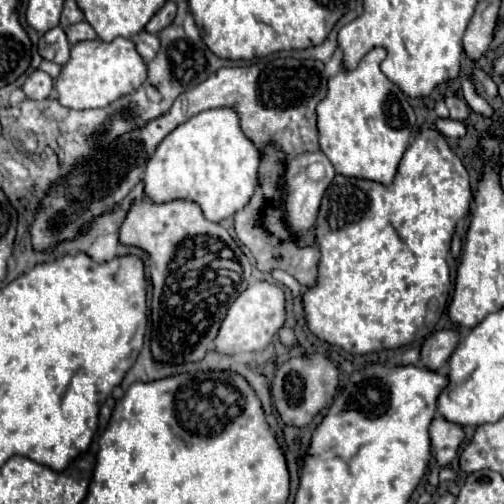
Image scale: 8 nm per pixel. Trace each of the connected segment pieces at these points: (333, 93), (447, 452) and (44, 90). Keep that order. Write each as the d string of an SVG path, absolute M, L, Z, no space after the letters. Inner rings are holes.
M373 48L355 70L341 70L329 80L329 92L317 106L321 152L329 158L335 172L379 184L393 182L399 160L415 130L415 114L407 96L379 68L385 54L383 48Z
M439 414L433 418L433 424L429 426L429 434L433 436L431 448L435 452L437 464L431 469L428 475L428 482L437 487L439 485L439 472L443 467L448 466L451 460L457 456L457 450L463 442L463 428L457 424L447 422Z
M35 70L23 84L23 92L27 94L27 98L31 100L45 100L51 96L53 92L53 78L43 72L43 70Z

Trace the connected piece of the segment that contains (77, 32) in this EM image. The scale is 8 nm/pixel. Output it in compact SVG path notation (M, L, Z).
M79 22L79 24L73 24L69 28L65 28L65 34L69 38L71 44L77 44L77 42L83 42L83 40L95 40L97 34L95 30L91 28L89 22Z

